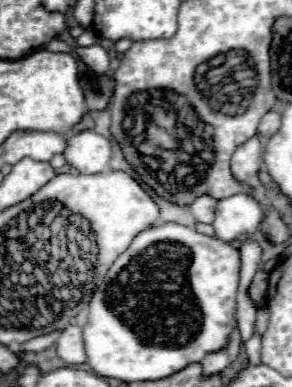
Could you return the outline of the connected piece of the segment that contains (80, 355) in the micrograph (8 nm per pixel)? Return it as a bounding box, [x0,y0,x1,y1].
[56,325,86,365]

